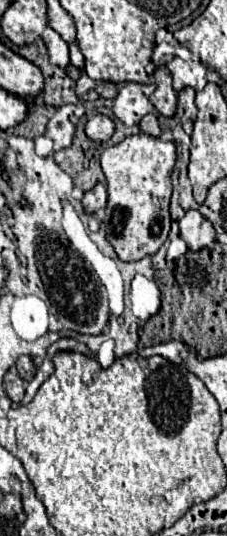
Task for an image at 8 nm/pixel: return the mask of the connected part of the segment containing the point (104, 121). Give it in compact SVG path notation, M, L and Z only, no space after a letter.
M93 115L87 125L85 125L85 135L91 139L91 141L97 141L97 143L103 143L103 141L109 141L111 135L113 135L113 121L107 117L107 115Z

